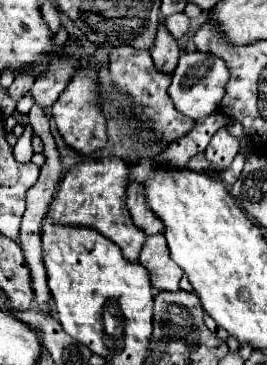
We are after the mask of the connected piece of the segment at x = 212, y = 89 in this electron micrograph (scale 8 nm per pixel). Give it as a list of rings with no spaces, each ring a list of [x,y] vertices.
[[[185,52],[179,58],[179,64],[173,72],[171,78],[171,86],[169,86],[169,98],[173,100],[175,108],[193,118],[205,118],[209,114],[213,114],[225,94],[225,84],[229,80],[229,70],[225,66],[225,62],[213,54],[203,54],[203,52]]]

